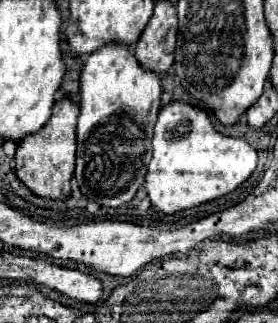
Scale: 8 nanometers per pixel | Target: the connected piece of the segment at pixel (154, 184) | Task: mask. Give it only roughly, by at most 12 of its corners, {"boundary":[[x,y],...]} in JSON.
{"boundary":[[196,105],[158,113],[146,191],[176,213],[240,187],[256,151]]}

